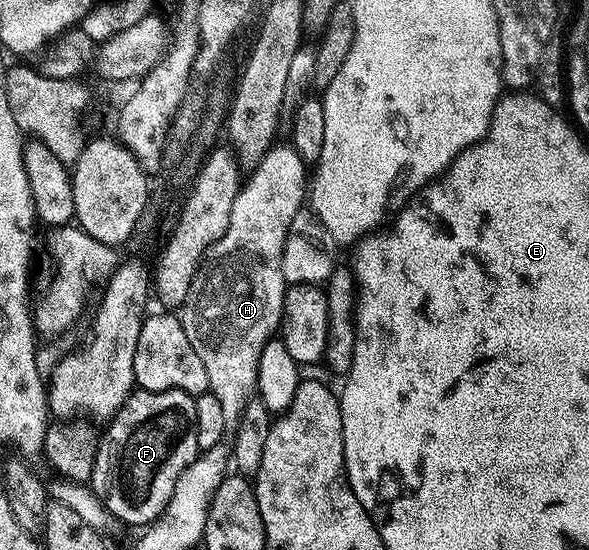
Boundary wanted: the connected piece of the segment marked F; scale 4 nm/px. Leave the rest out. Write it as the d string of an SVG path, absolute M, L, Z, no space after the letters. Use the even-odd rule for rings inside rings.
M134 390L95 444L91 487L114 521L148 526L161 515L175 482L199 455L195 399L183 390Z

